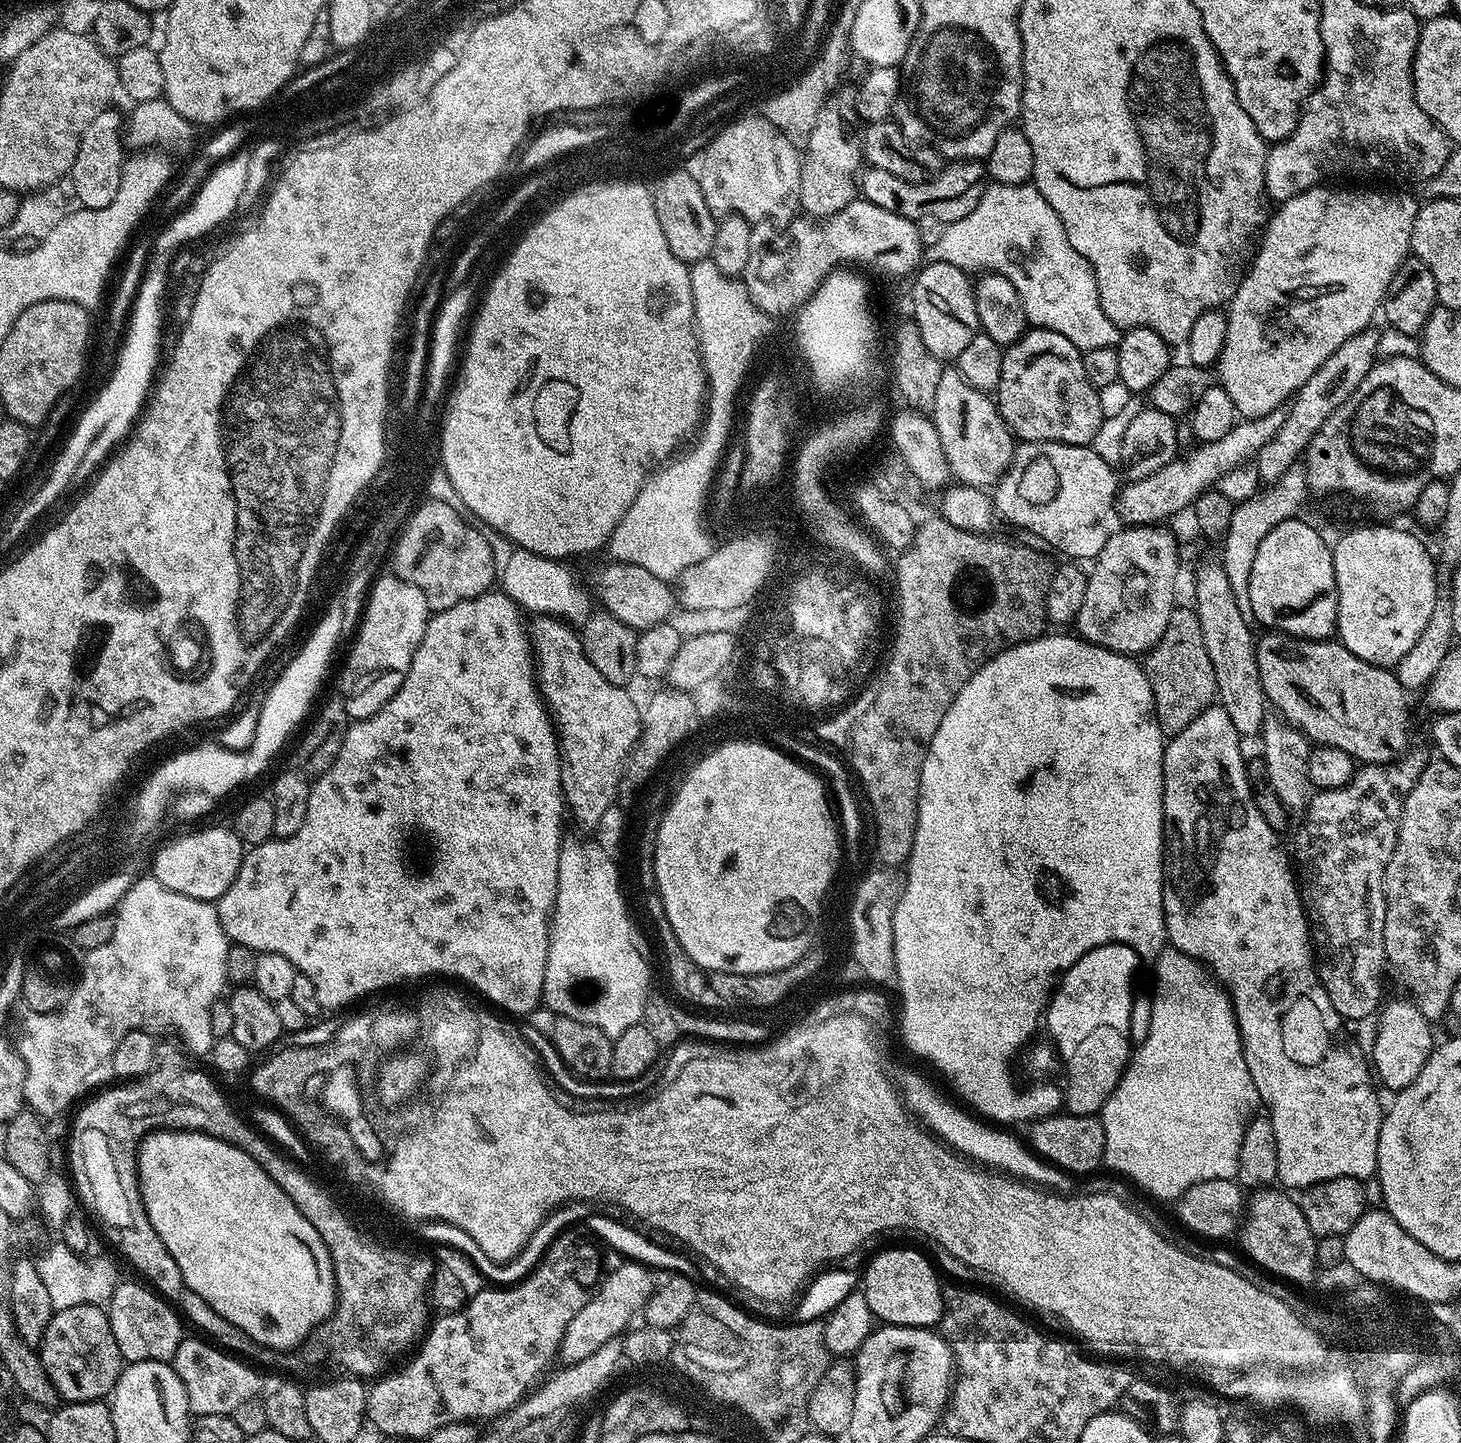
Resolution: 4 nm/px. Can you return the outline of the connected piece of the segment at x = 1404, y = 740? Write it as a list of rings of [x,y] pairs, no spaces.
[[[1271,630],[1263,633],[1264,637],[1256,640],[1256,656],[1258,675],[1261,679],[1262,690],[1264,691],[1265,701],[1271,707],[1276,707],[1279,714],[1287,723],[1291,724],[1298,731],[1303,732],[1313,745],[1323,746],[1325,748],[1337,748],[1338,750],[1346,750],[1346,754],[1350,754],[1352,759],[1365,764],[1391,764],[1393,760],[1399,760],[1401,756],[1409,751],[1408,745],[1408,696],[1409,693],[1402,686],[1400,679],[1396,677],[1395,671],[1389,670],[1387,667],[1371,664],[1362,658],[1358,658],[1358,654],[1350,654],[1350,650],[1346,650],[1346,646],[1337,642],[1335,639],[1327,640],[1303,640],[1297,636],[1288,636],[1285,632],[1273,632]]]

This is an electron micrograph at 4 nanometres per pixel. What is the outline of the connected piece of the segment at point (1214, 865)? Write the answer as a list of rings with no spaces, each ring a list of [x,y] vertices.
[[[1209,706],[1206,710],[1202,710],[1202,714],[1198,714],[1198,718],[1194,718],[1194,722],[1190,722],[1186,726],[1186,730],[1182,730],[1182,734],[1171,737],[1164,746],[1164,818],[1167,824],[1166,832],[1166,879],[1164,882],[1164,931],[1166,940],[1175,951],[1185,952],[1187,956],[1194,960],[1200,961],[1221,985],[1230,993],[1232,997],[1232,1009],[1236,1012],[1236,1025],[1240,1031],[1240,1041],[1244,1047],[1244,1057],[1246,1058],[1246,1066],[1250,1070],[1250,1078],[1256,1087],[1256,1094],[1261,1105],[1265,1104],[1268,1107],[1266,1116],[1272,1121],[1274,1126],[1274,1135],[1277,1139],[1277,1154],[1278,1154],[1278,1170],[1276,1179],[1285,1189],[1303,1190],[1310,1187],[1311,1184],[1317,1184],[1323,1180],[1330,1178],[1338,1178],[1339,1176],[1349,1176],[1355,1180],[1367,1181],[1369,1178],[1376,1175],[1376,1155],[1378,1154],[1378,1134],[1380,1133],[1380,1122],[1382,1119],[1382,1104],[1380,1108],[1380,1100],[1376,1097],[1376,1092],[1371,1088],[1374,1084],[1374,1076],[1370,1071],[1369,1061],[1366,1059],[1366,1052],[1359,1048],[1350,1037],[1344,1033],[1346,1028],[1345,1021],[1340,1019],[1340,1016],[1334,1010],[1334,1006],[1330,1006],[1330,998],[1326,994],[1326,990],[1320,984],[1320,973],[1316,970],[1314,963],[1314,949],[1310,939],[1310,929],[1308,926],[1308,917],[1304,915],[1304,906],[1300,903],[1300,894],[1298,891],[1298,880],[1294,875],[1293,865],[1290,863],[1290,856],[1284,853],[1284,848],[1280,845],[1281,837],[1274,831],[1266,822],[1266,818],[1262,818],[1262,814],[1258,810],[1256,800],[1252,797],[1252,785],[1248,779],[1248,766],[1246,756],[1240,753],[1240,743],[1242,743],[1241,734],[1234,728],[1234,724],[1230,720],[1226,710],[1221,706]]]

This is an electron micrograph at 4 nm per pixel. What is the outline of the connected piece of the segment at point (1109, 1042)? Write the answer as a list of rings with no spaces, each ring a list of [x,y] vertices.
[[[1098,1026],[1083,1039],[1082,1044],[1074,1051],[1074,1056],[1066,1060],[1068,1085],[1063,1085],[1062,1088],[1063,1107],[1073,1116],[1096,1116],[1110,1094],[1114,1094],[1122,1074],[1128,1068],[1133,1051],[1127,1035],[1112,1030],[1109,1026]]]

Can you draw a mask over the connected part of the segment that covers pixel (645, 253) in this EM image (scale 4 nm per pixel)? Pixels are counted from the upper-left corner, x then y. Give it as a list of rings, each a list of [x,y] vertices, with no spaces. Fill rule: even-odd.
[[[607,186],[604,190],[583,192],[582,198],[568,200],[567,206],[561,204],[558,212],[534,231],[534,238],[528,239],[525,247],[520,247],[518,255],[513,256],[510,271],[504,272],[501,280],[496,280],[494,294],[488,296],[487,306],[479,309],[472,324],[464,365],[460,368],[456,389],[448,400],[444,429],[442,426],[438,432],[438,460],[444,463],[444,472],[457,498],[477,516],[475,519],[481,525],[489,524],[494,531],[513,540],[511,543],[515,547],[525,548],[539,556],[568,558],[564,556],[584,556],[599,548],[601,551],[626,510],[630,510],[640,487],[653,469],[663,465],[697,431],[706,400],[706,377],[696,343],[689,265],[670,254],[662,226],[658,226],[658,214],[652,212],[651,195],[640,188],[626,187],[630,186]],[[544,380],[572,380],[572,384],[580,388],[580,416],[584,416],[584,420],[580,420],[576,444],[572,444],[568,452],[552,452],[552,448],[544,448],[544,444],[540,444],[540,436],[536,436],[536,428],[532,428],[532,400],[536,400],[536,388],[540,388]]]

